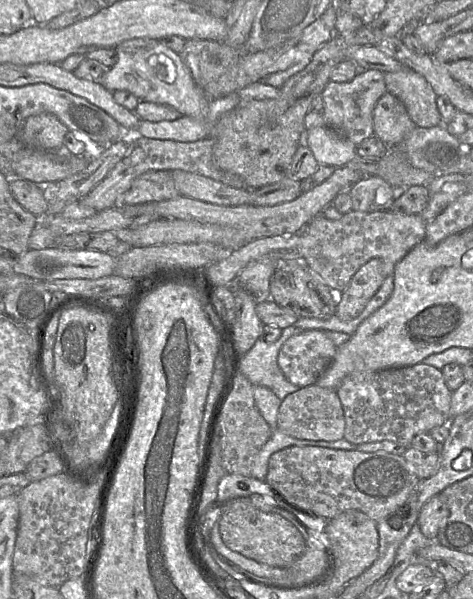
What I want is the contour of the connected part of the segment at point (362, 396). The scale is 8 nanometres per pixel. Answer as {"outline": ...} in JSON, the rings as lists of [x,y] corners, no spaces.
{"outline":[[[418,363],[412,366],[392,368],[374,372],[355,372],[344,378],[344,380],[335,390],[335,392],[340,399],[344,411],[345,430],[343,438],[349,443],[354,444],[355,446],[369,442],[391,441],[407,448],[410,446],[413,438],[417,434],[429,433],[429,431],[435,427],[448,425],[452,419],[450,414],[452,391],[448,389],[445,383],[442,371],[438,368],[435,368],[434,366],[430,366],[424,363]]]}

